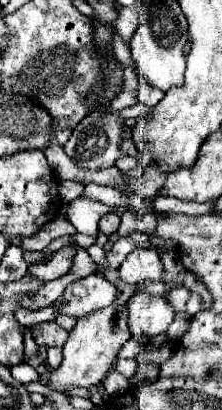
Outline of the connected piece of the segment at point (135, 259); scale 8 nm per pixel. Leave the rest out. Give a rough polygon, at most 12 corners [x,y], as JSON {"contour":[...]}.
{"contour":[[153,249],[127,255],[119,267],[131,285],[163,281],[163,265]]}

